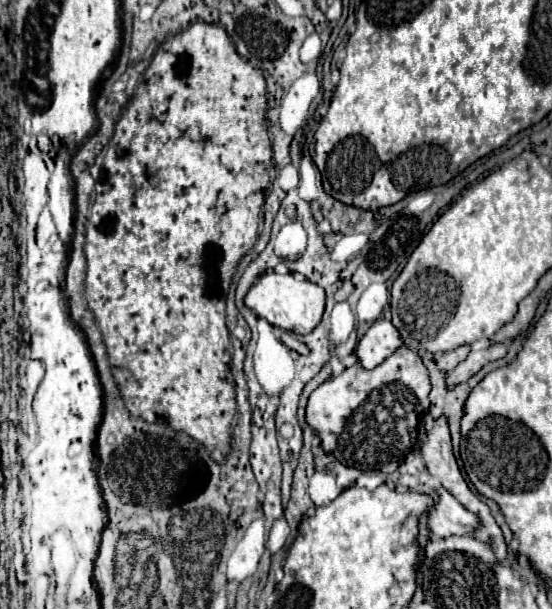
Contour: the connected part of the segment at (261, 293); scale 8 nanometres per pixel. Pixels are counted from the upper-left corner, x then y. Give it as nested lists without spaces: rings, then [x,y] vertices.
[[[271,274],[259,276],[257,282],[245,296],[245,306],[251,308],[257,316],[265,318],[271,326],[295,332],[295,334],[309,334],[321,322],[325,310],[325,290],[313,284],[311,280],[299,278],[295,274]]]

